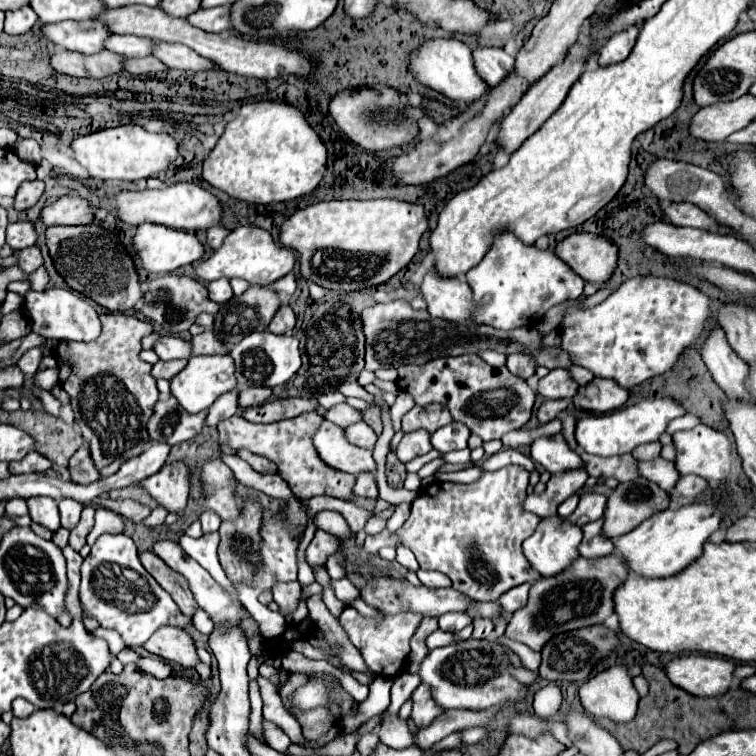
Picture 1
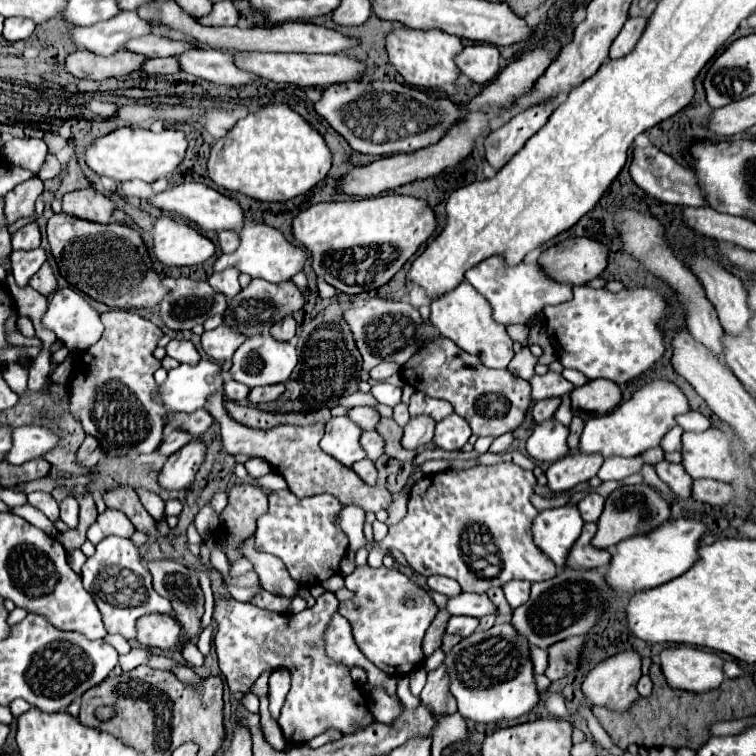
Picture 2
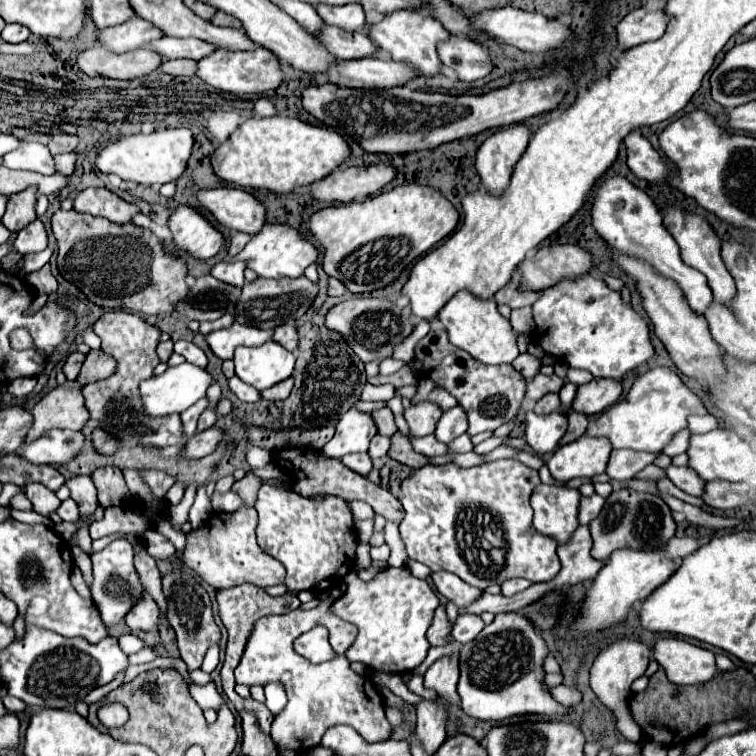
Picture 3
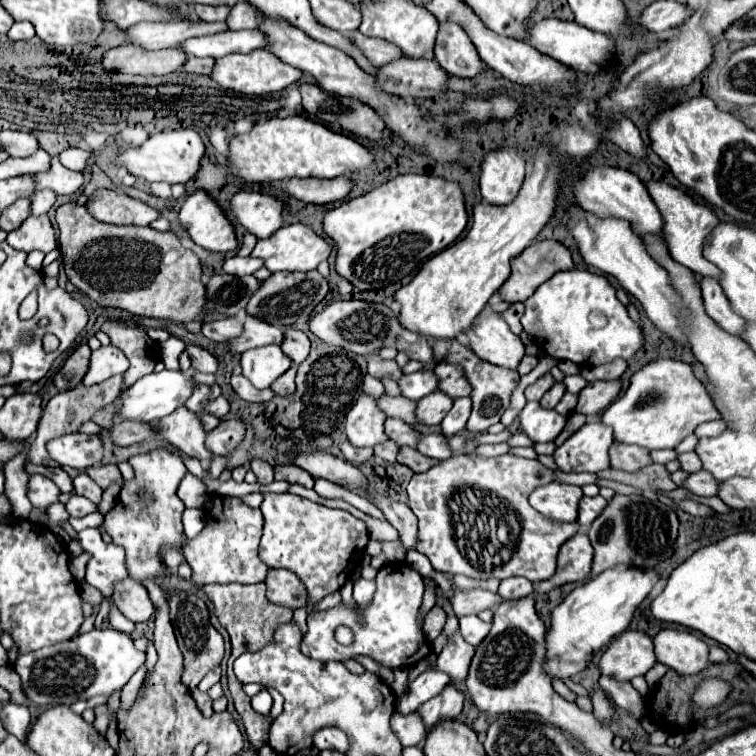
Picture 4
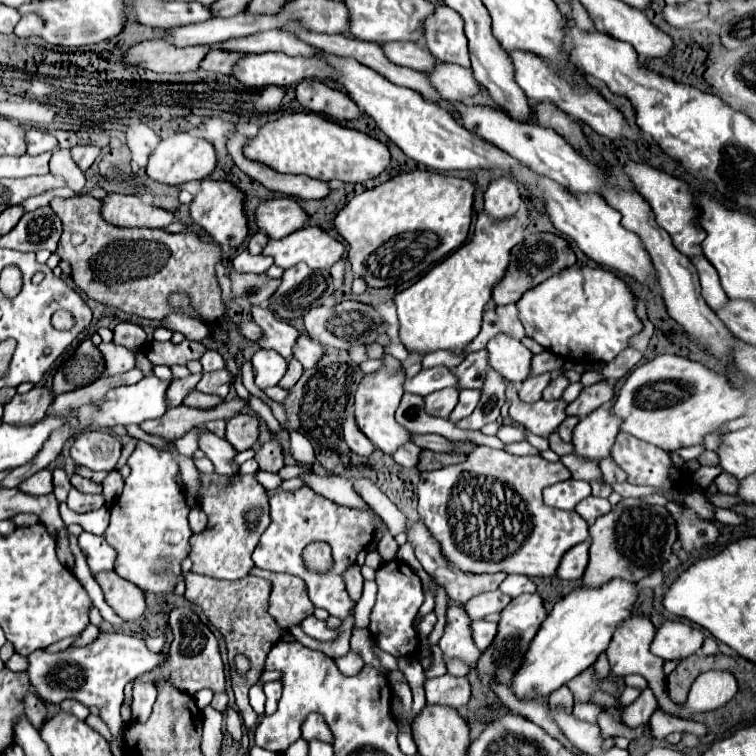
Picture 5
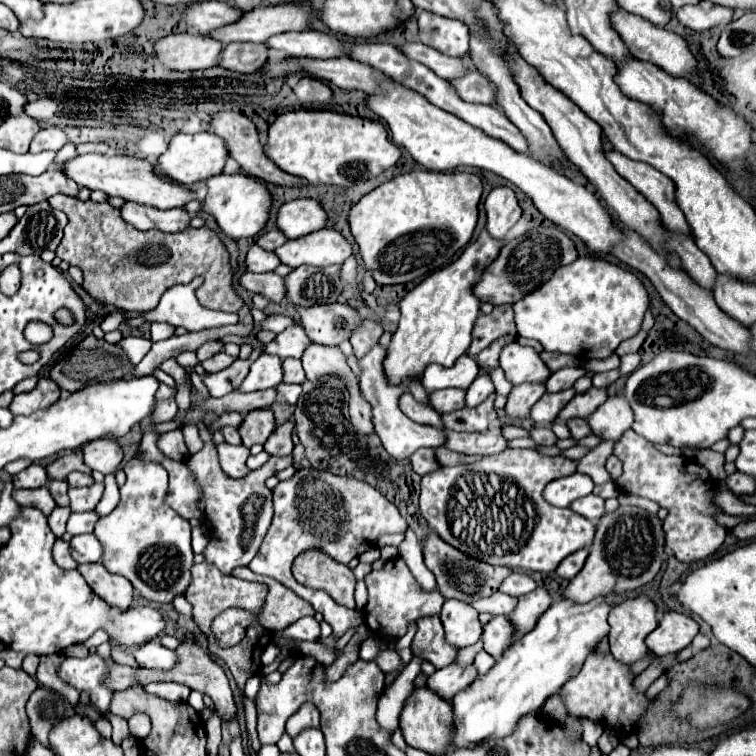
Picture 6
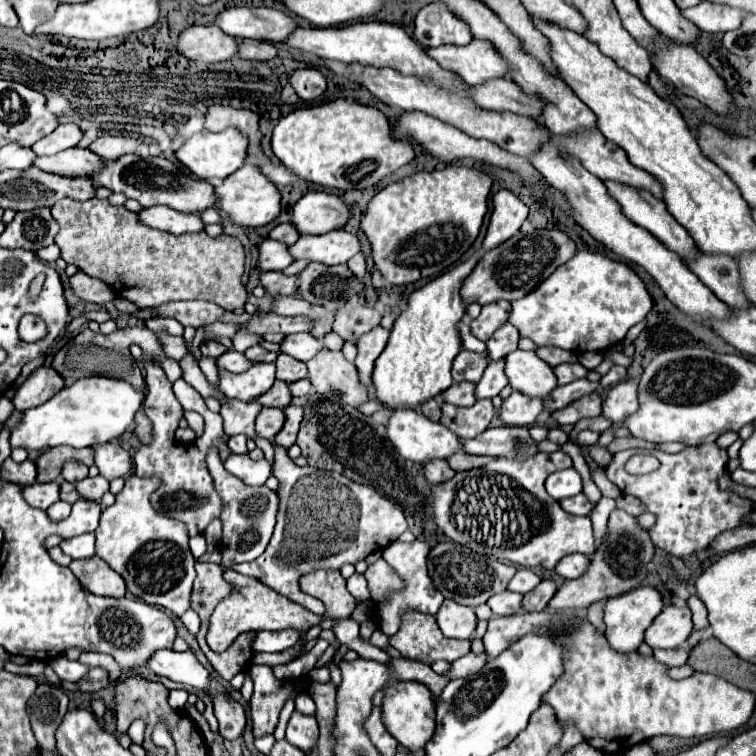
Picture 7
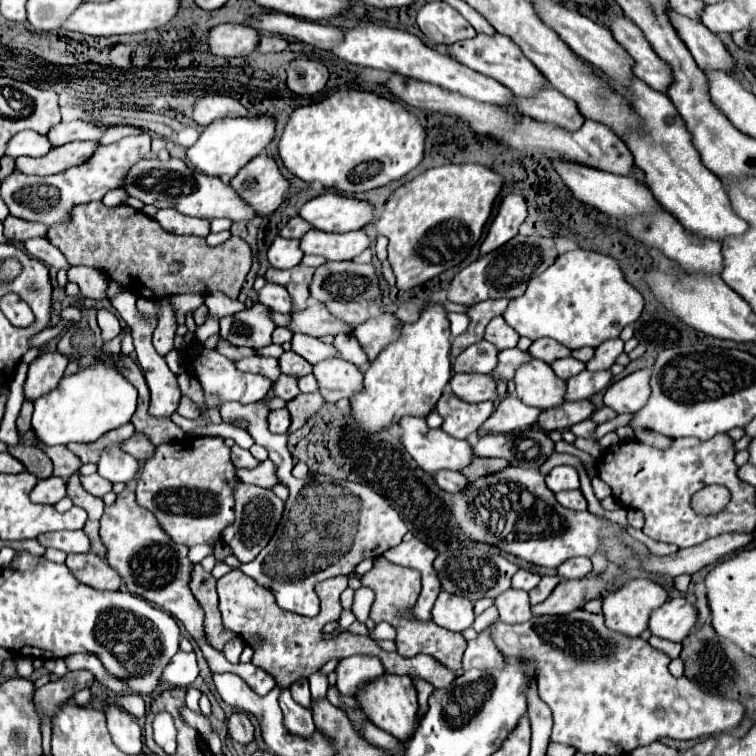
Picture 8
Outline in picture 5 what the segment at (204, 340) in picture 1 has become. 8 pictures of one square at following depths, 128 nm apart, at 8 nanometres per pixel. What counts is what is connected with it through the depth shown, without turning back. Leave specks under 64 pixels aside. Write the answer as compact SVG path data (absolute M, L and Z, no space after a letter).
M252 306L252 318L264 330L264 336L258 340L260 348L276 350L280 356L290 360L292 348L294 348L300 332L294 326L290 326L288 322L274 318L274 314L268 308Z

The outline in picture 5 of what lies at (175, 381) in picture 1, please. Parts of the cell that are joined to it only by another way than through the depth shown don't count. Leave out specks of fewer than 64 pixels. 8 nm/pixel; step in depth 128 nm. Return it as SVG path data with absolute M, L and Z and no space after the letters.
M154 374L146 376L138 384L114 388L104 396L104 402L100 402L98 406L84 404L80 406L80 410L74 412L78 418L78 428L72 430L72 436L78 436L88 428L112 428L118 424L128 426L128 424L142 424L144 420L150 418L160 418L166 412L166 390L168 390L168 382L156 378Z

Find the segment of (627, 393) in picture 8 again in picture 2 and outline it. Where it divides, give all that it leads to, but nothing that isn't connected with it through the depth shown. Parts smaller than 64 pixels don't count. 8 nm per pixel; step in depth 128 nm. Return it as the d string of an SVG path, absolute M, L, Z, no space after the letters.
M580 450L570 452L568 456L562 456L562 460L556 460L546 470L548 486L552 490L570 490L576 484L594 478L602 462L604 462L602 456L588 456Z

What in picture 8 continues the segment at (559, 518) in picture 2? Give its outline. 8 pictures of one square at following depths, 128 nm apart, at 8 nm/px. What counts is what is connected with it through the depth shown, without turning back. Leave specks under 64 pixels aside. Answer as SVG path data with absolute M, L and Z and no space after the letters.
M556 466L550 470L550 474L546 476L546 484L552 492L560 492L560 490L576 490L580 488L580 480L578 480L578 470L574 466Z

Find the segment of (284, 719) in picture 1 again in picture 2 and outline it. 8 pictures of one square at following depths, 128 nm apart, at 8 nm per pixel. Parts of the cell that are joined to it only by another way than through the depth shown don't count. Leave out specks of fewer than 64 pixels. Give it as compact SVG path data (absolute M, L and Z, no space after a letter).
M330 728L330 730L326 730L326 732L322 732L318 738L314 738L314 740L310 740L310 742L306 742L308 746L312 746L312 748L318 748L318 746L324 746L324 744L328 744L328 742L336 742L336 740L340 740L344 734L340 732L340 730L334 730L334 728Z

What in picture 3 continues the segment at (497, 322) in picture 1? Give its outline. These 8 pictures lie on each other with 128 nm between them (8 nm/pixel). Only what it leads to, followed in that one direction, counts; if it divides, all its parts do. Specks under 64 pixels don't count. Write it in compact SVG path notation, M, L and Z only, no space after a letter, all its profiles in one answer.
M510 280L504 288L500 288L500 290L494 294L496 304L506 304L506 306L510 306L510 308L532 306L532 304L536 302L538 292L520 292L518 286L520 286L520 282Z

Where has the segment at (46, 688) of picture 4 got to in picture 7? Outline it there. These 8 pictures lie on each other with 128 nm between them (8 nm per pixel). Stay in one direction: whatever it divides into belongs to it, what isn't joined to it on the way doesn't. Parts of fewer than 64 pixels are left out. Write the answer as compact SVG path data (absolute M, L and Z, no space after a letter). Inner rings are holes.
M158 650L150 662L148 668L164 678L170 678L180 684L188 684L194 688L206 688L210 682L208 670L196 660L192 650L186 652L174 652L174 650ZM58 656L58 658L50 660L50 666L60 676L60 680L68 680L68 682L76 682L88 672L88 666L74 662L74 660L68 660L66 656Z

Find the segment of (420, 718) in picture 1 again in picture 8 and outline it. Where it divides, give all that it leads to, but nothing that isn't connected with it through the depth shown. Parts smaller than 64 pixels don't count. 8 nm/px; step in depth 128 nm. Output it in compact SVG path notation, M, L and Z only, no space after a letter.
M440 592L438 600L432 608L432 620L446 630L462 632L464 628L472 626L472 622L474 622L472 602L464 596Z

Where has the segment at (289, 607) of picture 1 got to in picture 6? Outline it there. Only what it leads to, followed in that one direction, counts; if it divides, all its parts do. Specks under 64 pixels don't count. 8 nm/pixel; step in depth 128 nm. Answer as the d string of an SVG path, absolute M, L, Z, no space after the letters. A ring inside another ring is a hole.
M200 422L196 426L198 426L204 446L198 454L190 456L188 464L202 486L202 492L206 498L206 516L208 516L208 520L212 520L214 540L216 540L216 542L208 542L204 556L206 556L206 562L214 564L222 574L230 574L238 566L248 566L250 560L256 556L256 552L268 532L268 526L272 522L272 492L266 488L264 482L274 472L278 472L286 466L292 466L292 456L286 456L286 458L272 456L262 468L252 470L242 480L234 480L228 474L224 474L224 470L220 468L218 456L216 456L216 444L214 444L212 434L208 432L206 424ZM250 496L252 496L252 502L246 502Z

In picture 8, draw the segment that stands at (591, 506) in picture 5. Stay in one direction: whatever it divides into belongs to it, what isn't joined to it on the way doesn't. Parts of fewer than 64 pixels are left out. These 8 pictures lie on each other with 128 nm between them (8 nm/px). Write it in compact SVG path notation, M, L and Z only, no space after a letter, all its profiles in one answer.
M568 490L568 492L558 492L556 500L564 506L564 508L572 508L572 510L586 510L586 498L582 496L580 490Z

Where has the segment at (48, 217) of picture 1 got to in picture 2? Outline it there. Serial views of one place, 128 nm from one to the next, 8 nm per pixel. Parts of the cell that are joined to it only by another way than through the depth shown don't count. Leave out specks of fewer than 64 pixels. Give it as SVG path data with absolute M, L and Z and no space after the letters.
M94 188L74 190L64 196L64 212L90 222L108 224L114 210L116 210L116 204L104 194L96 192Z

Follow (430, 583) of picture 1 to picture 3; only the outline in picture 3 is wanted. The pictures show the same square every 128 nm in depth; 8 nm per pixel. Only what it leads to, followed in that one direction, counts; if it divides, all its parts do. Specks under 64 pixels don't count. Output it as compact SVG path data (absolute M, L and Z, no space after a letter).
M434 572L432 574L436 590L450 602L454 602L458 608L468 608L468 604L476 602L484 592L480 588L474 588L466 582L462 582L458 576L452 572Z

